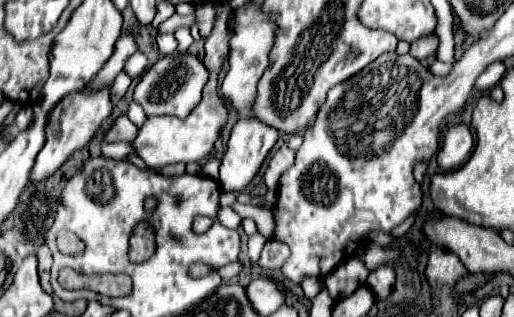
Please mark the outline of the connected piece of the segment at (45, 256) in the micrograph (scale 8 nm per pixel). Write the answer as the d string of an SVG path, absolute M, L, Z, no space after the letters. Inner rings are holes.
M42 245L42 247L38 247L38 251L36 251L36 257L38 257L38 273L40 273L40 283L42 283L42 287L48 291L48 293L52 293L52 289L50 289L50 265L52 265L52 253L50 253L50 249L48 249L48 245Z

